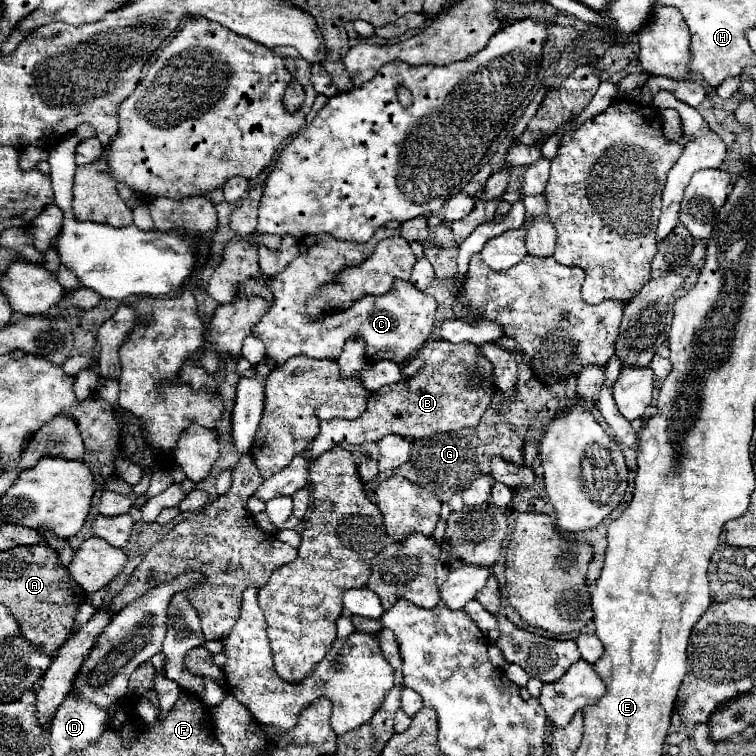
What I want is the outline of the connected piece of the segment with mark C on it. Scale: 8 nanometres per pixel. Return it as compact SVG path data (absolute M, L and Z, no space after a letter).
M380 228L374 232L374 236L364 242L364 244L356 244L356 242L346 242L346 240L336 240L334 236L328 236L328 234L320 234L318 238L316 236L306 236L302 240L304 244L304 250L298 258L294 258L286 270L276 276L276 278L270 278L268 284L272 286L272 292L274 292L274 306L270 308L270 312L265 314L260 322L254 327L254 334L264 342L266 346L266 356L276 360L276 364L284 364L288 358L292 356L298 356L298 354L304 354L304 356L310 356L310 358L330 358L330 360L336 360L342 352L342 346L348 338L352 336L362 336L366 340L366 354L370 360L392 360L396 364L404 362L406 358L412 356L412 352L420 350L422 344L428 340L430 332L434 330L434 322L436 322L436 300L434 296L430 294L424 294L420 292L418 288L414 288L410 282L402 282L398 280L394 284L394 288L384 294L384 296L364 296L360 298L358 302L354 302L354 306L346 312L332 312L328 316L322 316L320 320L310 320L306 314L304 314L304 308L306 308L306 298L310 298L314 292L318 292L322 288L322 284L328 284L336 278L336 274L348 266L358 266L360 260L364 262L364 258L370 254L370 250L376 248L376 244L384 238L392 238L392 236L398 236L398 230L390 230L390 228Z

